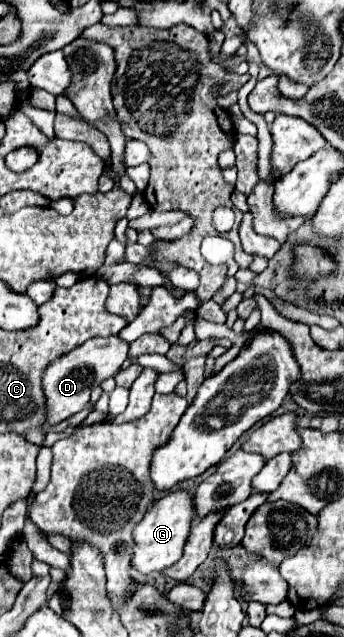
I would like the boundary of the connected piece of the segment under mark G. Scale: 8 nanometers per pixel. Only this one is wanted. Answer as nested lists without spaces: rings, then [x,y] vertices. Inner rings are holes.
[[[188,490],[166,494],[164,498],[154,502],[132,532],[134,540],[134,554],[130,560],[132,568],[136,568],[140,574],[150,574],[150,572],[160,572],[172,566],[176,560],[180,560],[182,548],[192,528],[192,518],[194,518],[194,506]]]

